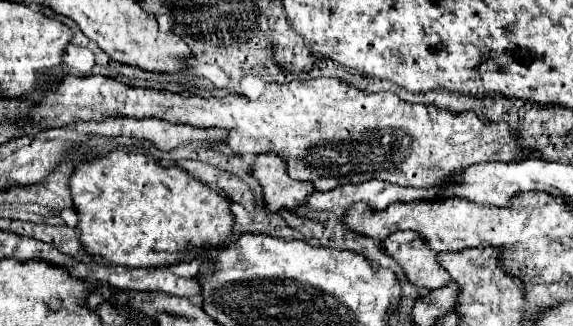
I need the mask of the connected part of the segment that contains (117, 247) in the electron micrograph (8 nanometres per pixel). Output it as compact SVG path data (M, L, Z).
M118 149L118 151L112 151L110 155L104 155L104 157L98 157L90 163L80 163L76 165L74 173L72 173L72 179L70 179L70 187L72 187L72 201L74 201L74 209L78 211L78 217L80 217L80 241L84 245L84 249L90 253L90 255L102 255L108 263L114 263L114 265L124 265L124 267L166 267L174 261L180 261L188 251L184 249L190 249L190 245L194 247L214 247L214 245L222 245L230 235L232 235L232 227L234 227L234 215L230 211L230 199L226 195L222 195L220 191L204 185L202 181L194 179L192 175L188 175L184 169L172 165L168 169L162 169L160 163L156 159L152 159L152 155L146 155L146 153L140 153L136 149Z

